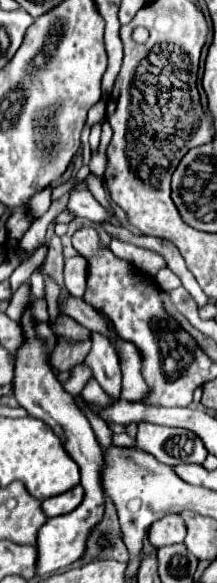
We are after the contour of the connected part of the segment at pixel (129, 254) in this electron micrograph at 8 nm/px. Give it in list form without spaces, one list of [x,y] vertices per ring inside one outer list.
[[[117,238],[111,240],[109,248],[113,250],[115,256],[133,262],[141,272],[147,272],[151,276],[155,276],[161,268],[165,268],[165,260],[157,252],[149,252],[149,250],[137,248],[133,244],[125,244],[125,242],[117,240]]]

